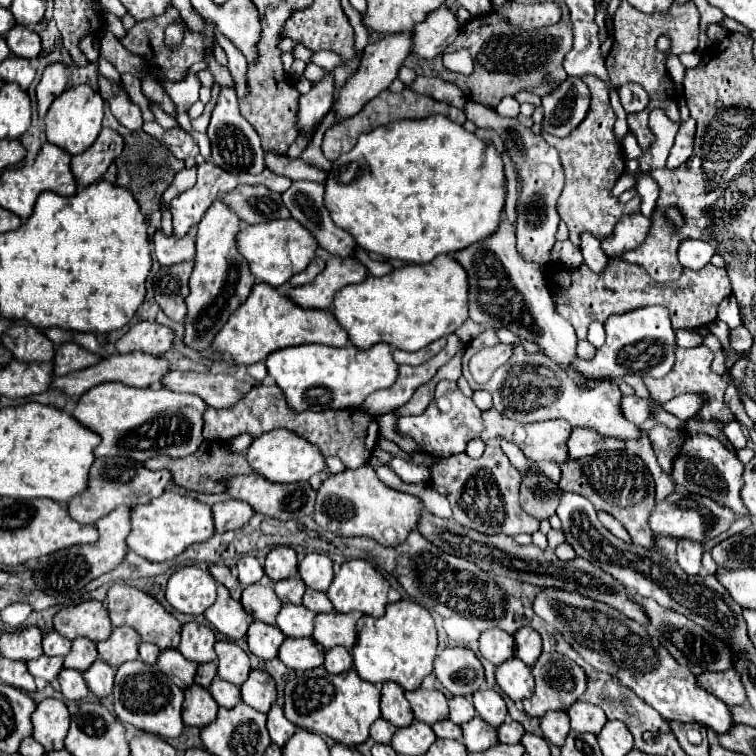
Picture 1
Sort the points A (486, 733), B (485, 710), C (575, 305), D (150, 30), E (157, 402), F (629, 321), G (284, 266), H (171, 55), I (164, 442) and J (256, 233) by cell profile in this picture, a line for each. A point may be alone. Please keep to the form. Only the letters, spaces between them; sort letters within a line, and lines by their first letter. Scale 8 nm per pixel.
A
B
C
D H
E I
F
G J

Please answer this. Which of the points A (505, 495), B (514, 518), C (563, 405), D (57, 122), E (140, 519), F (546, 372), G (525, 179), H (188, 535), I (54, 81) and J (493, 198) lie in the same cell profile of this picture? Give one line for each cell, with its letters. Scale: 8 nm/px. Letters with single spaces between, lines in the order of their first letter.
A B
C F
D
E H
G
I
J

